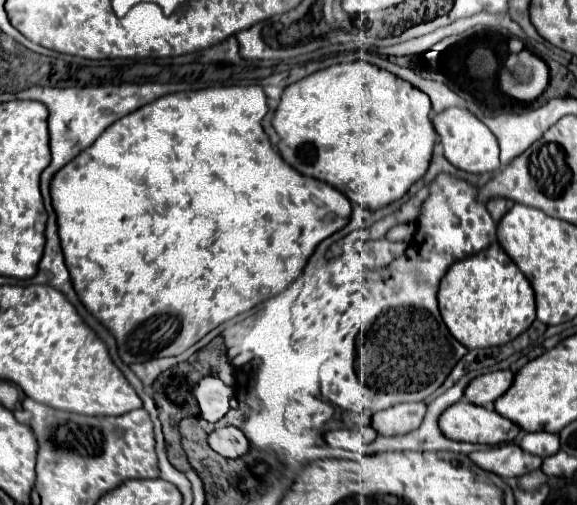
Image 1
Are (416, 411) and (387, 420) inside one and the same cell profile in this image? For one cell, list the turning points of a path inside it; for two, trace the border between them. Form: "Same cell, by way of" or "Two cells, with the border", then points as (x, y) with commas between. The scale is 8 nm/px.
Same cell, by way of (414, 409)

